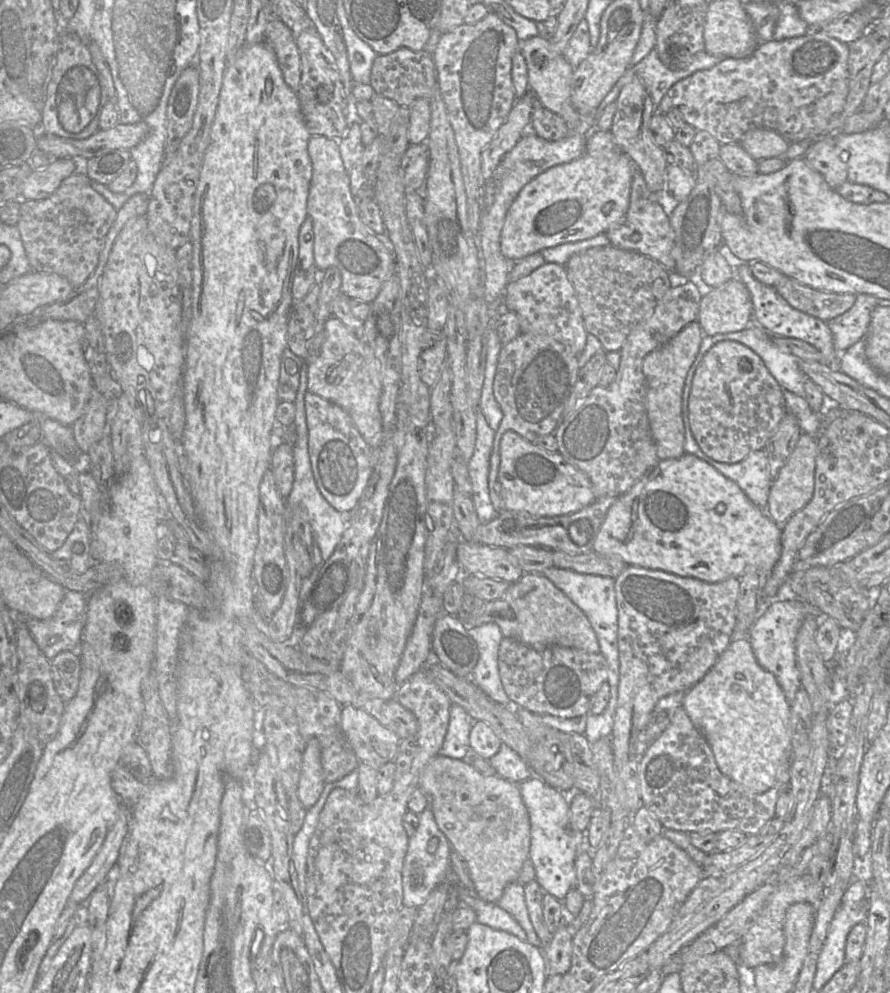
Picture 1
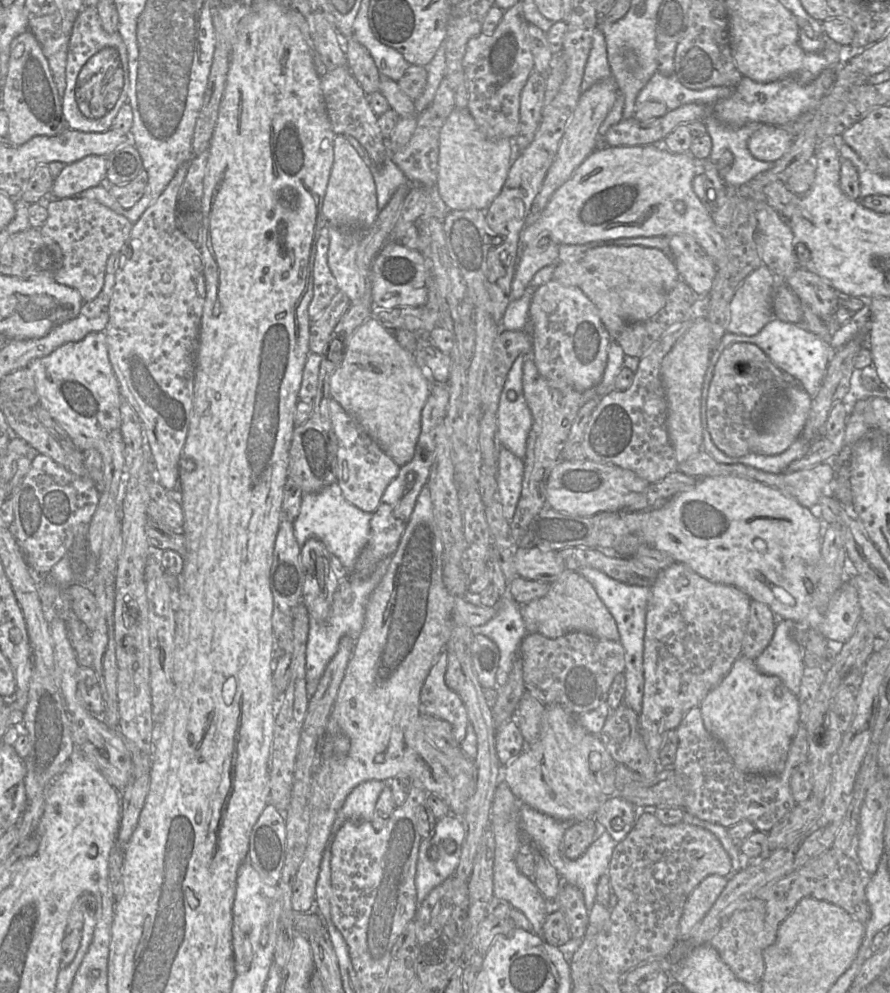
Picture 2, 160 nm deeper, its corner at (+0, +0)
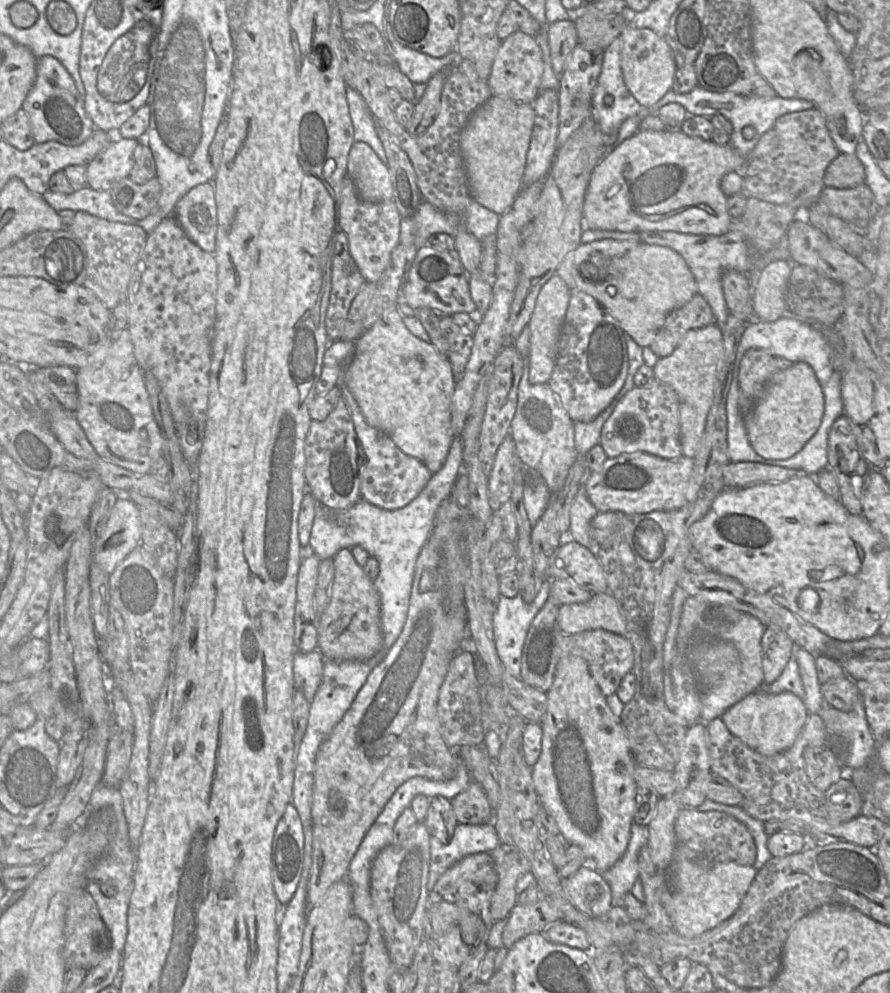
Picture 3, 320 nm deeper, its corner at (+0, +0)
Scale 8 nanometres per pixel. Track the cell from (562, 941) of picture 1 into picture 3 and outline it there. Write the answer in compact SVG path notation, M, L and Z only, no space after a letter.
M581 867L569 878L562 879L562 887L568 901L588 917L603 916L613 907L611 888L597 869Z

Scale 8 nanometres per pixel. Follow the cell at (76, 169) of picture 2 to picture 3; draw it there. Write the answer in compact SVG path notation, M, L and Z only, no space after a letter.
M114 138L88 165L86 186L94 190L109 191L123 179L127 179L134 164L134 152L140 145L138 139Z

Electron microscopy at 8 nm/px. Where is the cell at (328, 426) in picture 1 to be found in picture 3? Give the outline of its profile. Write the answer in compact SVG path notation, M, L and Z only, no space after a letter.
M354 349L340 361L336 387L348 405L358 440L361 499L384 510L396 510L411 503L425 488L433 474L422 461L403 453L388 435L370 426L365 420L354 396L344 383L344 374L352 361L353 353Z

